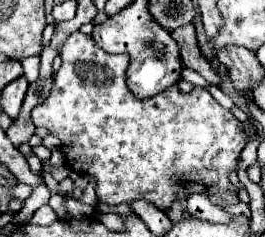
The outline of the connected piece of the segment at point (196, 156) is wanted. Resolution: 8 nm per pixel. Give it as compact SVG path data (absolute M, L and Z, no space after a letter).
M73 32L67 38L59 56L63 64L53 76L51 94L41 106L33 108L31 118L35 126L47 128L61 140L61 152L67 156L65 162L71 170L97 178L97 200L121 204L143 198L159 210L171 208L175 198L187 198L193 192L207 194L217 206L237 200L237 196L227 194L225 188L229 186L227 174L237 170L237 158L245 148L245 128L231 110L223 108L207 90L193 88L189 94L181 94L179 88L169 88L169 92L157 98L153 96L153 100L137 100L125 84L129 56L109 54L97 48L91 36L81 32Z

